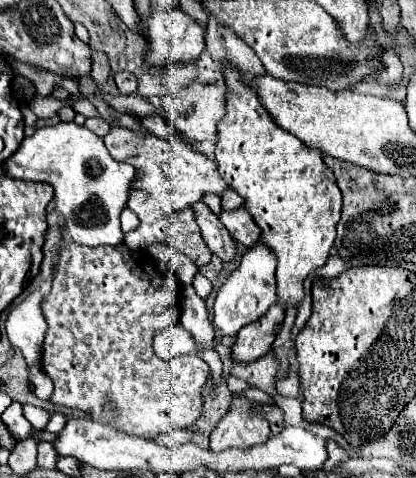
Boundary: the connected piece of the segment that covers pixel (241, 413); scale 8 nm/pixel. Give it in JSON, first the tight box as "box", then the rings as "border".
{"box":[209,397,271,453],"border":[[[233,397],[229,413],[217,423],[209,437],[209,449],[219,453],[225,449],[251,449],[269,439],[271,429],[263,417],[251,413],[251,401]]]}

